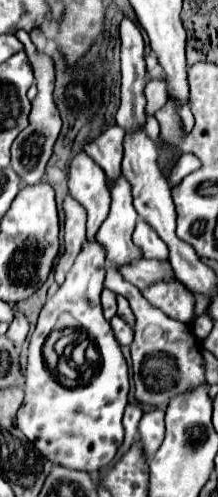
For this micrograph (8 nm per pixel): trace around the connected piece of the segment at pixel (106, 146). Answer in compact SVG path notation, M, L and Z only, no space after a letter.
M119 125L107 127L97 141L85 145L85 153L93 157L93 161L103 167L107 175L107 189L119 179L121 175L121 159L123 159L123 137L125 131Z

